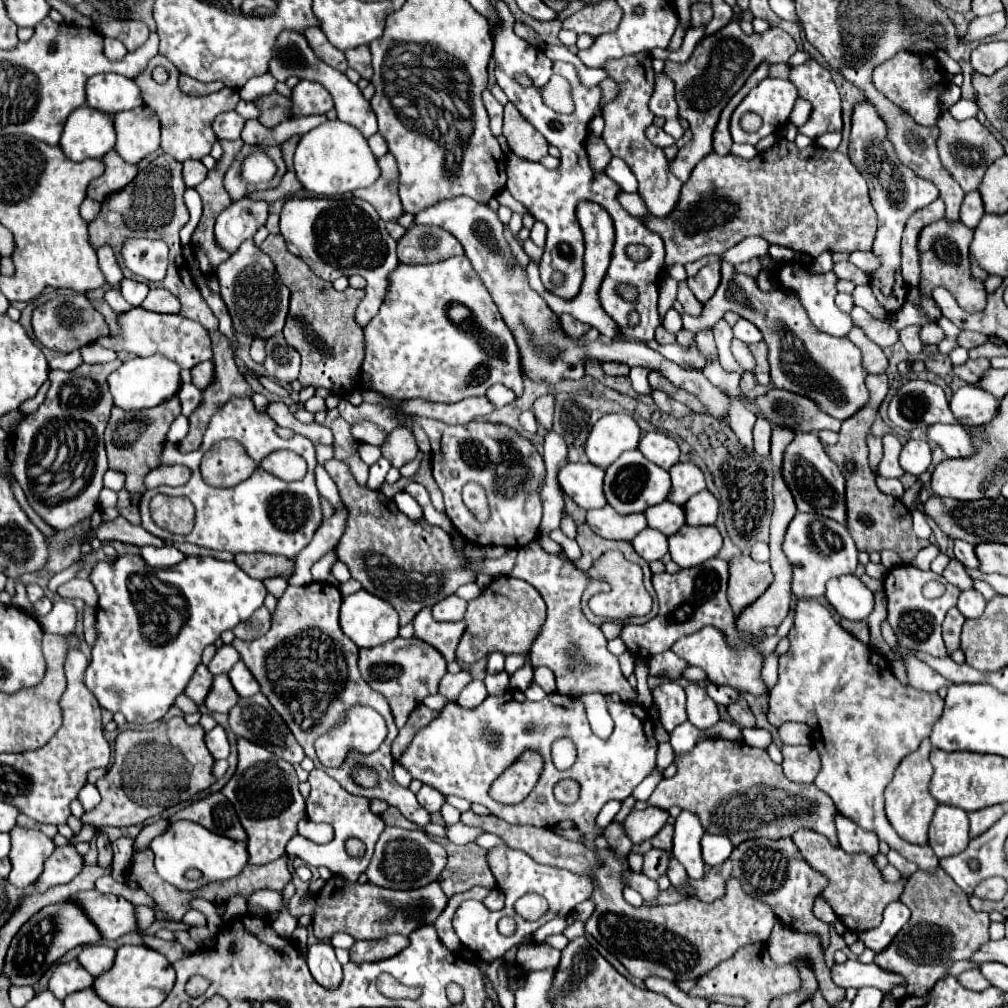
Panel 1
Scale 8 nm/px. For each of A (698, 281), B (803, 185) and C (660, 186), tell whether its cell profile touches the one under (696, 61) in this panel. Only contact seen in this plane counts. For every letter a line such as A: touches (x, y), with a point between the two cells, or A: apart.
A: apart
B: touches (696, 165)
C: touches (673, 174)

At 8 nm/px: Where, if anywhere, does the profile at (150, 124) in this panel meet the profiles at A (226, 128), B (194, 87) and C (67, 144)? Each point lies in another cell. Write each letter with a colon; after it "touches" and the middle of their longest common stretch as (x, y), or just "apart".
A: apart
B: apart
C: touches (114, 131)

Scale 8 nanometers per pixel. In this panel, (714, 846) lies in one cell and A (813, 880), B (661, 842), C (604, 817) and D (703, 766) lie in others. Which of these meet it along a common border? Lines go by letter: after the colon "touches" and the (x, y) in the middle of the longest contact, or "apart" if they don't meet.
A: touches (723, 862)
B: apart
C: apart
D: touches (722, 835)

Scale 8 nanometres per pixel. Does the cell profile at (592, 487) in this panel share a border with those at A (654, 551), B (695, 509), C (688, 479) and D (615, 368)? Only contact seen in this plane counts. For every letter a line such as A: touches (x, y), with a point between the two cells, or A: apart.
A: apart
B: apart
C: apart
D: apart

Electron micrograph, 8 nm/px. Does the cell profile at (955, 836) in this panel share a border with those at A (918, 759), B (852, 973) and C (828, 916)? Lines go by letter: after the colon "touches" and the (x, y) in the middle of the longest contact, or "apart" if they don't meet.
A: touches (930, 823)
B: apart
C: apart

